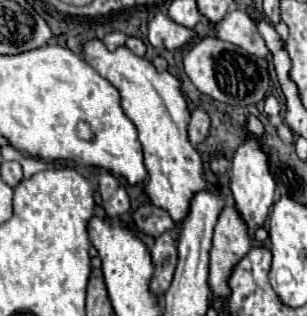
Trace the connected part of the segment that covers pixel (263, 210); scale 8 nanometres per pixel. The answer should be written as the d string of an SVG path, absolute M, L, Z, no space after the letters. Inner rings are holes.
M250 117L246 123L246 129L250 131L246 143L236 151L234 159L232 159L232 171L230 171L230 191L232 191L232 199L236 205L236 211L240 213L242 221L248 227L248 235L250 239L254 239L254 233L258 227L264 225L270 207L274 203L274 193L276 193L276 183L274 177L268 173L268 159L264 157L264 151L260 151L260 141L258 137L264 133L262 123L256 117Z

